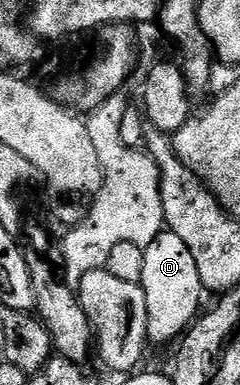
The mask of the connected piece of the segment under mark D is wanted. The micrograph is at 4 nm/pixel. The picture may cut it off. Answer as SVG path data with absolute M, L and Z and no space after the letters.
M163 231L144 251L146 263L143 266L143 278L141 288L146 294L147 308L147 332L149 341L155 345L164 344L172 339L175 341L199 315L200 302L204 287L201 282L201 275L198 274L198 266L195 265L194 256L190 253L190 248L186 246L182 238L170 231Z

